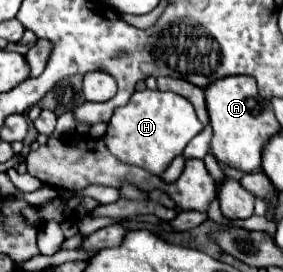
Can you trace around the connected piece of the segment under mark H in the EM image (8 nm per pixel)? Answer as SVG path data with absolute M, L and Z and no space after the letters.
M142 90L134 92L130 102L122 108L116 108L108 130L104 134L104 144L108 150L122 162L140 166L150 174L162 174L168 164L182 154L186 144L200 134L204 124L198 120L192 104L174 94L174 92L160 92L160 90Z

